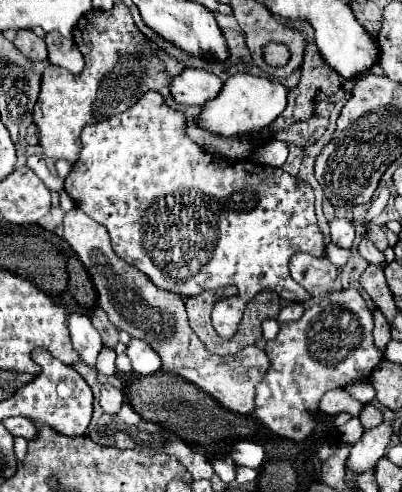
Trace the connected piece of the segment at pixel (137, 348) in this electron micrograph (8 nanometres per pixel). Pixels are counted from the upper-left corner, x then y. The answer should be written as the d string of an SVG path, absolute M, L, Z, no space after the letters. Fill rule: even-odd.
M131 339L127 345L127 357L133 363L133 371L139 375L153 375L161 369L161 357L145 341Z

